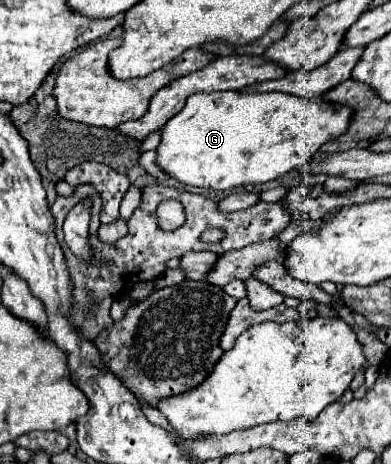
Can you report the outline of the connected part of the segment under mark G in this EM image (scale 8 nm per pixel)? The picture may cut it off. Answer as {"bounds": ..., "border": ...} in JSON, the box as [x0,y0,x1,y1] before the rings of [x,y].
{"bounds":[157,93,351,189],"border":[[[195,93],[187,97],[183,109],[171,117],[161,129],[161,143],[157,145],[157,167],[183,185],[201,189],[233,189],[241,185],[267,183],[285,173],[303,167],[327,141],[337,139],[351,125],[351,109],[327,103],[323,99],[307,101],[303,97],[285,93]]]}

